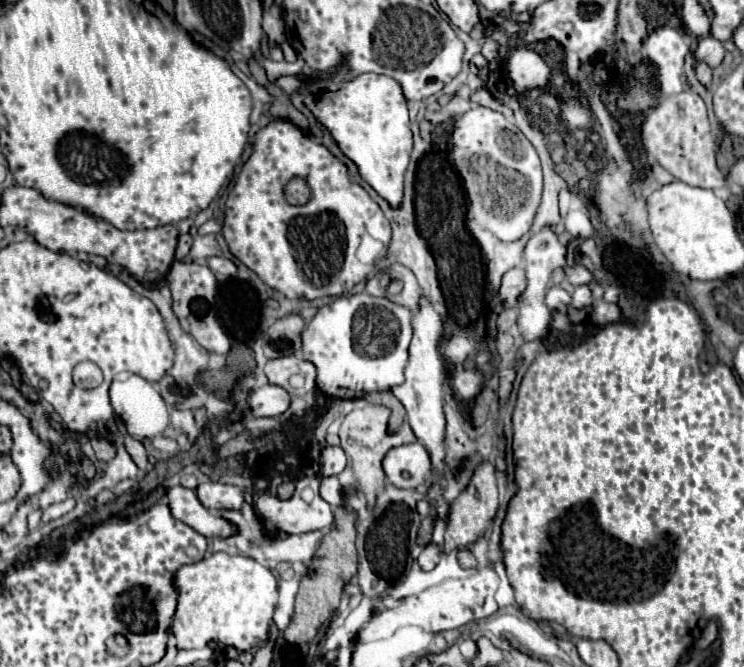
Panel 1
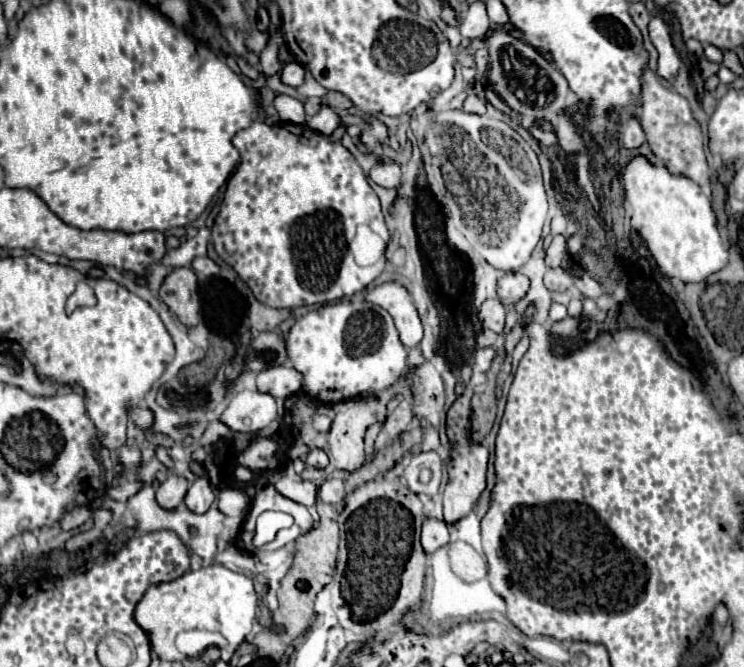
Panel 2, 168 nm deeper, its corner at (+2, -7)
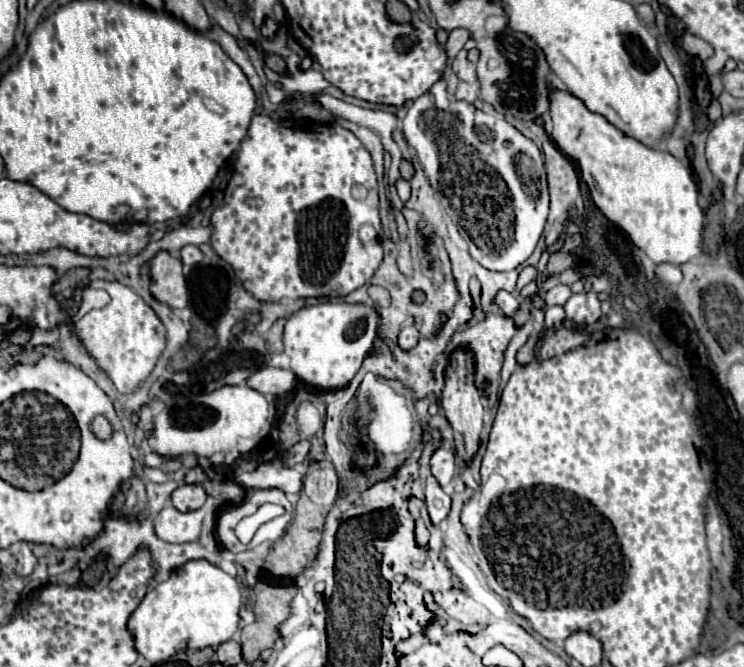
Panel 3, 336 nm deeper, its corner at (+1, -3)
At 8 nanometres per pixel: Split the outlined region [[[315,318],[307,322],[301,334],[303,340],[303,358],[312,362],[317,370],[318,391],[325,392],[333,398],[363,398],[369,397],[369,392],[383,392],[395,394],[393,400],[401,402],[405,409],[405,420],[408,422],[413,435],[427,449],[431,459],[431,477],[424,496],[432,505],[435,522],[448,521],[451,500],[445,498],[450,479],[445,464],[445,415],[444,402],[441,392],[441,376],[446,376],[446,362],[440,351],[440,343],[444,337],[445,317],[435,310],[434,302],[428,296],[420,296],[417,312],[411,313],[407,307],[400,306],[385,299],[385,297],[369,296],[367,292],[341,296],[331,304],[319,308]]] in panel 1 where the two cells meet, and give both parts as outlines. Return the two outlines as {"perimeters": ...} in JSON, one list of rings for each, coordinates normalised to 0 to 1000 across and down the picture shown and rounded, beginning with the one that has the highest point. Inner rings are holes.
{"perimeters":[[[[485,438],[474,444],[458,444],[427,466],[423,477],[413,483],[405,501],[407,537],[419,543],[426,555],[427,586],[448,597],[488,597],[496,595],[496,588],[520,585],[520,589],[526,589],[527,582],[542,576],[548,522],[554,510],[554,469],[547,460],[517,445],[496,444],[493,438]]],[[[565,444],[560,468],[552,472],[554,510],[548,522],[548,544],[543,552],[542,576],[527,582],[526,592],[531,591],[528,600],[539,603],[544,613],[544,630],[548,633],[555,652],[574,673],[577,688],[579,688],[579,715],[574,732],[574,741],[570,735],[570,744],[581,757],[585,783],[602,781],[606,750],[598,747],[605,718],[602,702],[598,696],[598,622],[595,619],[597,603],[593,588],[593,564],[599,564],[599,543],[591,526],[591,514],[597,505],[598,475],[589,471],[585,465],[583,453],[575,444]]]]}

